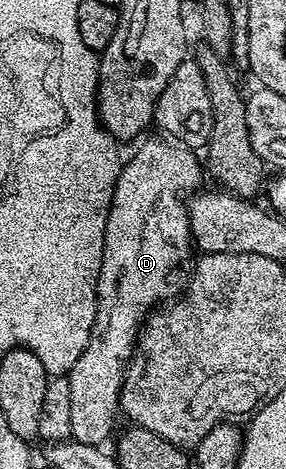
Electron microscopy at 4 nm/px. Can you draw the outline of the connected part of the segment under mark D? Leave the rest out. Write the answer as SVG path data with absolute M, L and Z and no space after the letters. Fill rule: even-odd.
M162 139L166 140L148 141L127 164L125 161L114 187L106 223L102 268L98 271L98 316L90 331L88 346L68 373L72 398L72 437L82 444L105 445L105 440L110 436L110 427L114 424L114 415L120 412L122 382L135 355L140 329L148 313L161 305L158 304L161 300L169 301L175 295L174 283L178 280L178 263L182 260L178 248L184 247L186 240L188 244L188 224L185 219L178 220L178 200L185 201L186 192L193 193L199 187L202 164L188 145L181 144L181 139Z

